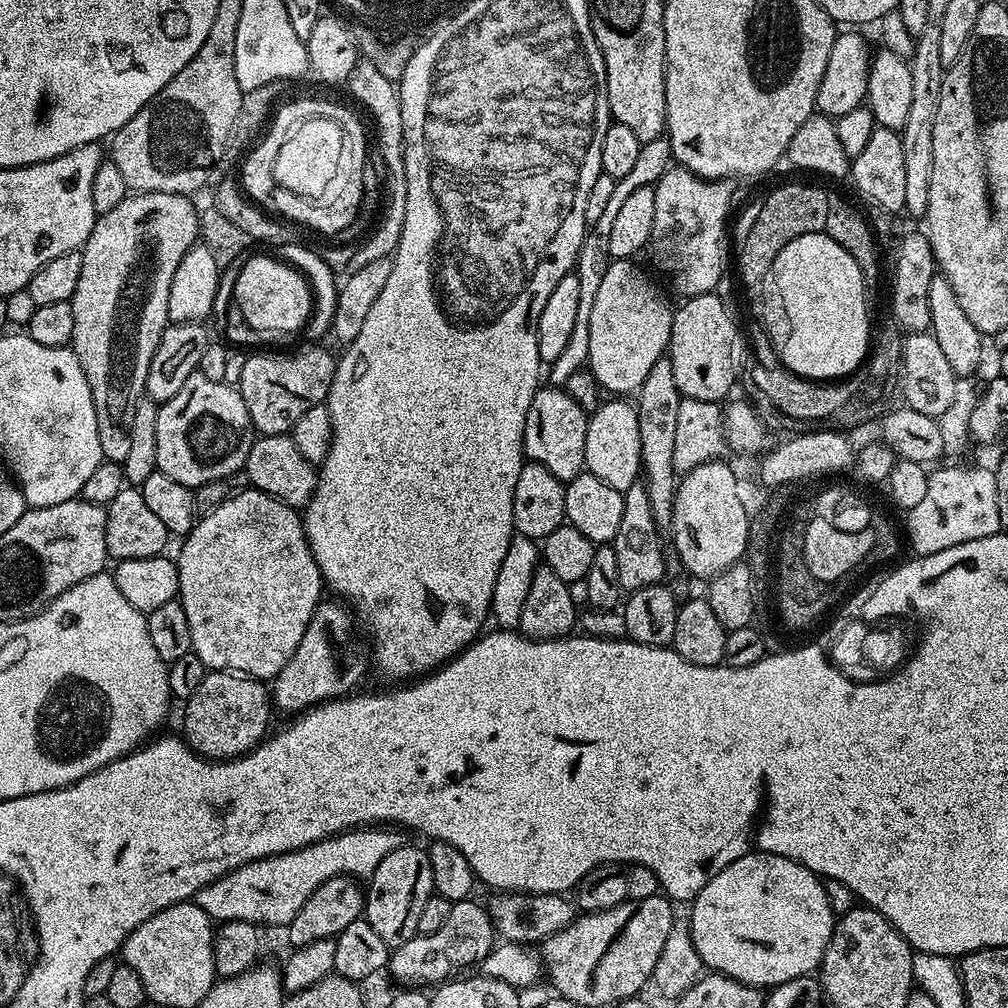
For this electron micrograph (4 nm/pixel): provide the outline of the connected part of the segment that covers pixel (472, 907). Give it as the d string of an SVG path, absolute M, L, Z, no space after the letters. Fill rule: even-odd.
M472 898L455 901L446 923L434 930L434 934L417 934L404 944L395 945L391 949L387 967L393 978L401 980L404 986L436 986L468 970L463 968L471 964L472 967L479 966L494 947L494 929L487 907L474 901Z

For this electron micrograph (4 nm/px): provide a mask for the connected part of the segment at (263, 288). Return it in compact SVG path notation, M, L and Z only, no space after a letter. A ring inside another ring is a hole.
M256 256L252 264L236 276L234 302L244 312L248 324L262 330L278 330L283 334L305 327L312 310L312 290L308 281L290 264L272 256Z

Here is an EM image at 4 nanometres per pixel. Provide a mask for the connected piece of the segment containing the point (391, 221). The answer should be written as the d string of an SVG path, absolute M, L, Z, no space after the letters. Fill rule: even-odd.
M381 73L375 74L370 80L373 86L368 86L367 79L356 76L348 82L346 88L347 91L352 91L353 98L362 107L368 108L373 122L376 123L376 136L380 139L380 160L384 163L384 188L388 191L388 205L384 208L384 217L381 218L380 225L369 234L368 241L353 250L346 266L348 272L362 270L362 266L375 262L377 258L391 257L398 246L398 238L402 238L402 222L406 222L406 166L400 93L396 86L391 89L384 87L385 79Z

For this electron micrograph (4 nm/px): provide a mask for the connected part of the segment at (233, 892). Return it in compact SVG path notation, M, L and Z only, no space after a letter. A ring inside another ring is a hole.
M360 826L355 830L329 836L327 840L319 840L308 848L301 848L299 852L263 856L261 860L243 864L226 873L213 884L207 884L196 893L194 903L214 922L237 920L257 926L287 926L294 914L302 910L306 898L310 898L310 894L314 894L314 890L318 890L318 886L331 876L372 876L378 862L382 862L386 854L402 847L402 840L396 832L399 831L384 826Z

